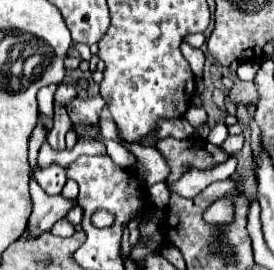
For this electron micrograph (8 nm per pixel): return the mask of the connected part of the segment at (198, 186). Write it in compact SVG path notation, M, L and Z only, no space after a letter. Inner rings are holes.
M232 156L226 162L218 164L214 170L190 170L190 172L186 172L178 182L170 184L168 190L182 196L182 198L192 198L192 196L200 194L212 182L220 182L220 180L230 178L234 174L234 170L236 170L236 158ZM224 172L226 172L226 176L224 176Z

